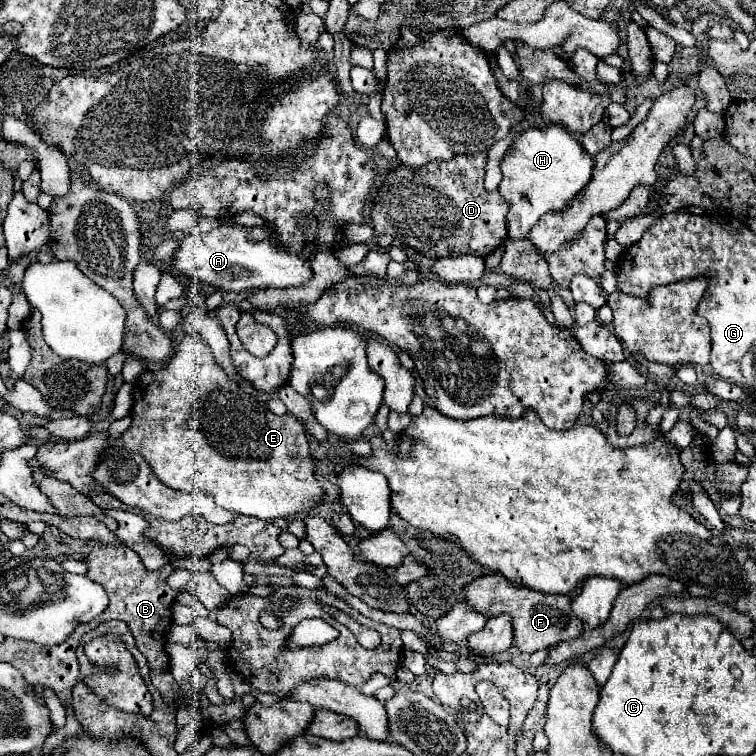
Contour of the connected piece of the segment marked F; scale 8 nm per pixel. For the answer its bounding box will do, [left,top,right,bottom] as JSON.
[464,573,583,653]

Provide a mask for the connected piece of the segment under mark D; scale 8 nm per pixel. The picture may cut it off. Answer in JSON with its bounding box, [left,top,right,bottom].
[368,153,508,259]

